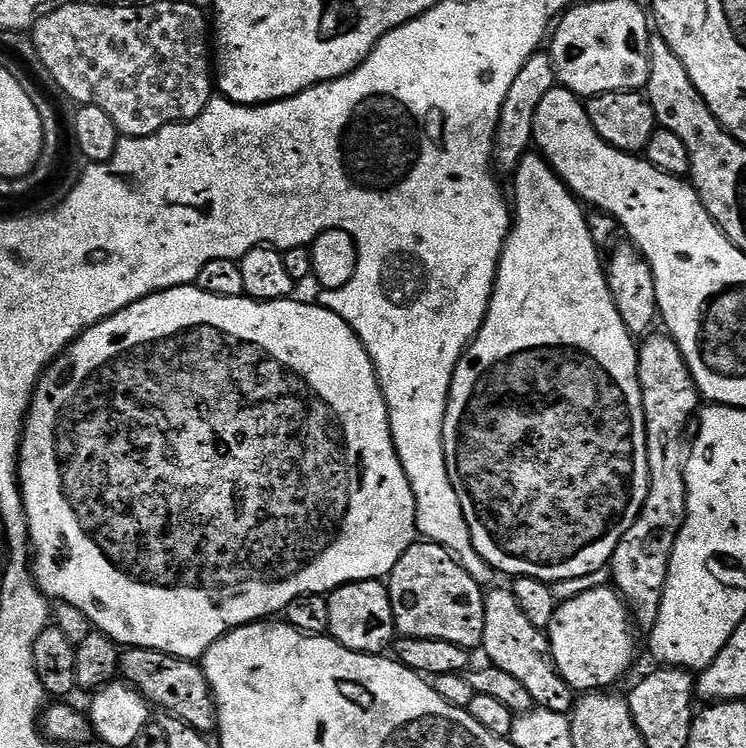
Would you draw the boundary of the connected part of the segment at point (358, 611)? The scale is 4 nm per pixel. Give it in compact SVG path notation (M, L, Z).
M363 580L353 584L343 584L342 587L330 593L328 605L330 606L328 632L332 639L349 648L351 652L365 652L371 656L384 654L397 639L396 619L387 583L378 580Z

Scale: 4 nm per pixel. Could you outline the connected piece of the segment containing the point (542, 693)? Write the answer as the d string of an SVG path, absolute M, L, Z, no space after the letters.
M511 587L487 589L484 598L484 642L482 652L489 656L491 667L506 670L526 690L530 690L533 705L554 710L555 712L571 713L574 703L572 687L562 678L556 669L552 657L552 647L548 641L545 629L534 626L530 618L518 606L518 598L512 593Z

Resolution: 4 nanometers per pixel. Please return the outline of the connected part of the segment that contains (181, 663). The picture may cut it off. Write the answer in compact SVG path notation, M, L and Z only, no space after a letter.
M128 648L121 651L119 675L160 712L182 718L182 722L199 732L217 731L216 699L212 697L212 687L199 663L149 648Z

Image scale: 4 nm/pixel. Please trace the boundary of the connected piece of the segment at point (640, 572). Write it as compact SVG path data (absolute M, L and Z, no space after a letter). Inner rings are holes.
M652 334L639 345L638 374L640 375L640 393L644 407L644 429L646 430L646 450L648 451L648 493L646 502L640 511L640 517L632 523L630 530L622 534L618 546L610 561L611 583L620 597L628 605L631 619L637 629L651 630L658 622L658 610L662 610L662 594L666 586L666 578L670 570L670 558L674 550L674 542L680 528L684 524L684 515L688 505L688 491L684 477L686 459L686 440L684 444L684 423L697 415L702 404L702 397L696 390L692 371L684 361L682 350L675 340L667 334Z

